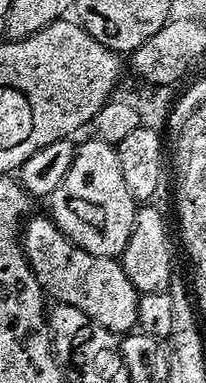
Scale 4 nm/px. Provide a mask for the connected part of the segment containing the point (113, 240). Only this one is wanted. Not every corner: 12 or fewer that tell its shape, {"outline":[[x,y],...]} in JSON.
{"outline":[[78,147],[51,219],[72,244],[124,257],[139,201],[120,151]]}

